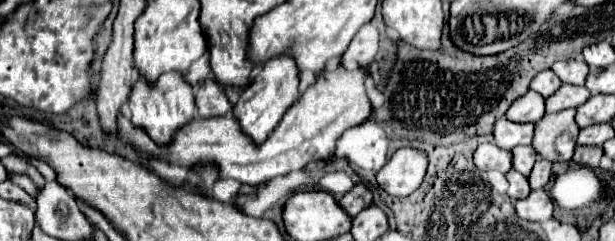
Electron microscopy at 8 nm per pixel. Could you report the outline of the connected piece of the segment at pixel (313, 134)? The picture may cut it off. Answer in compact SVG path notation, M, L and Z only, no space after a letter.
M335 68L333 72L325 72L325 76L319 76L313 86L307 88L303 98L295 102L287 114L281 118L277 128L269 134L269 138L257 148L251 138L247 138L239 130L239 122L235 122L233 116L227 118L209 118L201 120L195 118L167 150L159 150L155 142L143 134L143 130L135 130L131 126L131 120L127 120L123 114L119 114L119 136L127 138L137 152L147 152L149 160L163 160L169 164L181 164L185 168L195 166L195 162L217 162L221 170L221 178L235 178L243 184L263 184L277 176L285 176L293 170L303 170L307 162L315 158L331 158L335 152L335 142L343 134L343 130L353 128L367 120L371 114L371 102L365 92L365 68L359 70L345 70Z

